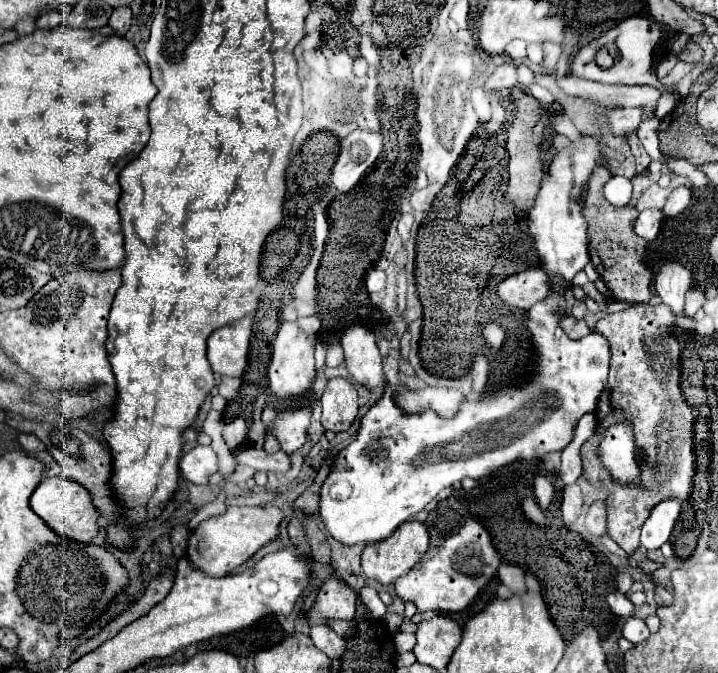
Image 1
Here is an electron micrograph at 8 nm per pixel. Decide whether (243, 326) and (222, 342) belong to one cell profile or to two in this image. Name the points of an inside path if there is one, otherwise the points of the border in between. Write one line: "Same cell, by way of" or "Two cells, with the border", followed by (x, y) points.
Same cell, by way of (238, 352)

